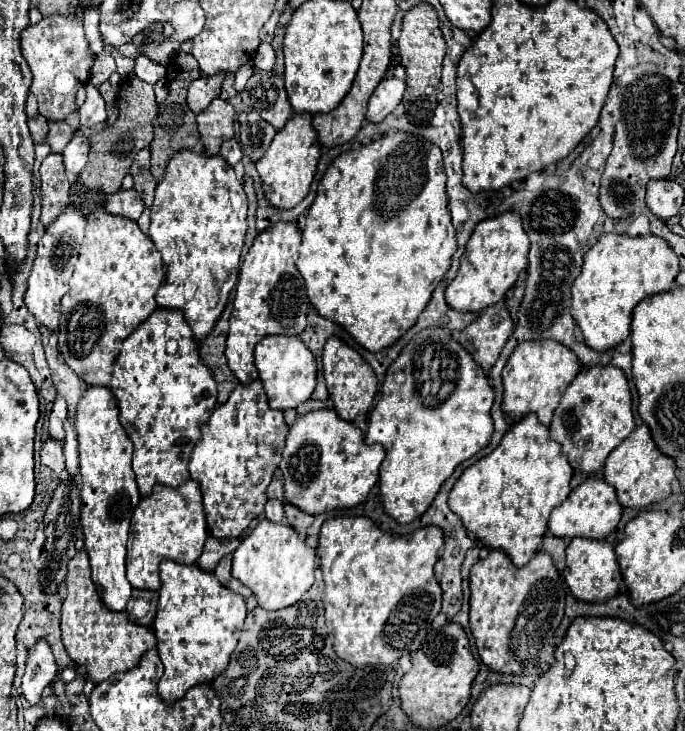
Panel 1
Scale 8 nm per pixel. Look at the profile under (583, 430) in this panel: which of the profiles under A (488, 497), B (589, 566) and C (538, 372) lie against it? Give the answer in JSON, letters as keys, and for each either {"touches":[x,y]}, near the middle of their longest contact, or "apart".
{"A":{"touches":[561,449]},"B":"apart","C":{"touches":[563,395]}}

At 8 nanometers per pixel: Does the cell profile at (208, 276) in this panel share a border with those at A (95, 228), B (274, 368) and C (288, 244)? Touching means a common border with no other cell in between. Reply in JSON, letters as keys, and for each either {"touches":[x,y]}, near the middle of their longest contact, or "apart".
{"A":{"touches":[162,265]},"B":"apart","C":{"touches":[237,277]}}

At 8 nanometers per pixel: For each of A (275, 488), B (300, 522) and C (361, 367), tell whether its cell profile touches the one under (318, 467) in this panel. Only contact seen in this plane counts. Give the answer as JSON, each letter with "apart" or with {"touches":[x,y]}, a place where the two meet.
{"A":{"touches":[282,483]},"B":{"touches":[299,508]},"C":{"touches":[340,416]}}

